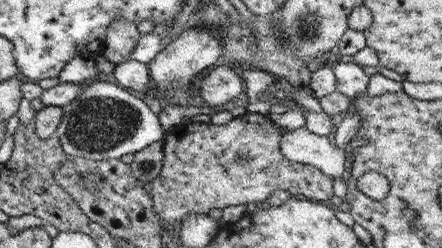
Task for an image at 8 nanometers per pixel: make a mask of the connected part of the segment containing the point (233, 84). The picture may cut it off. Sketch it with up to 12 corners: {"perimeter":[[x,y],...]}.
{"perimeter":[[231,64],[197,84],[197,96],[212,108],[229,107],[242,93]]}

